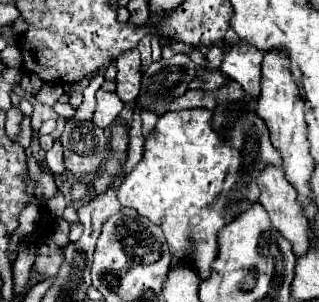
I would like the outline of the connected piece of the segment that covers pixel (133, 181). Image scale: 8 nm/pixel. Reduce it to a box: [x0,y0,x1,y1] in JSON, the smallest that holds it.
[116,108,280,280]

